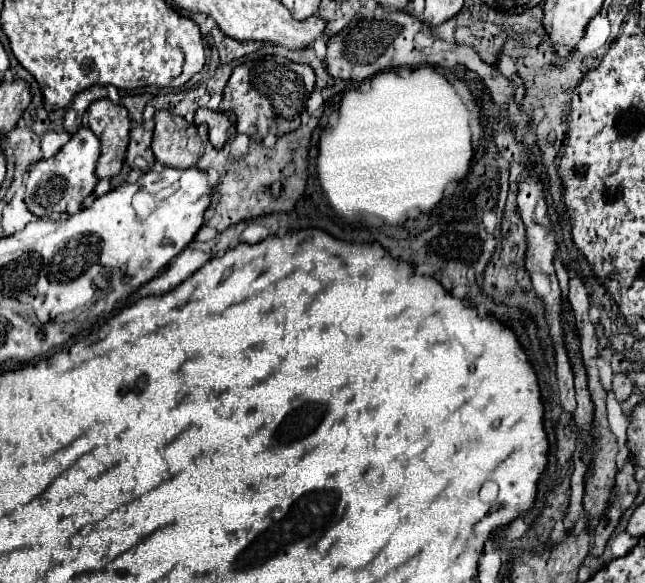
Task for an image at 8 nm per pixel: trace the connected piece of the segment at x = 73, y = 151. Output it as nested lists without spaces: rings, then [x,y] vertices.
[[[80,128],[76,134],[72,134],[70,142],[56,156],[48,160],[40,160],[26,178],[24,200],[28,210],[40,218],[50,218],[54,214],[64,214],[64,208],[72,198],[76,198],[78,202],[88,198],[94,190],[94,184],[98,182],[94,174],[98,150],[100,150],[98,138],[88,128]]]

